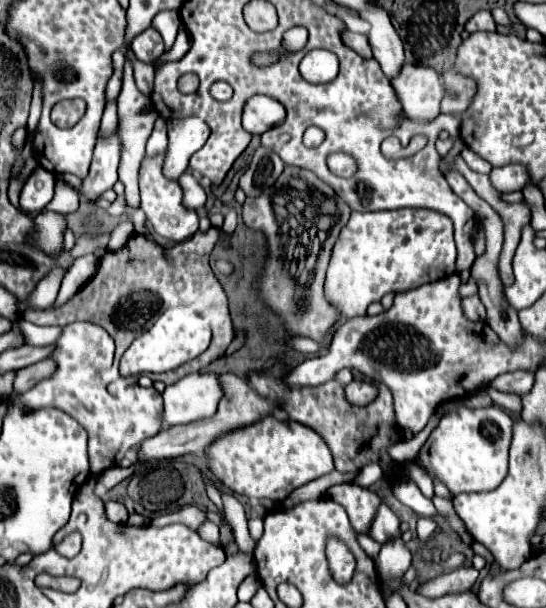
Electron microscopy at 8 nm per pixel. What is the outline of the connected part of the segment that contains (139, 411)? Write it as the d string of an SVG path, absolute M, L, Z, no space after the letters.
M75 323L73 329L63 329L61 337L57 339L57 351L51 359L57 361L57 373L51 379L45 379L37 383L33 389L21 395L23 403L27 403L31 409L43 409L43 407L55 407L71 415L89 435L89 463L91 463L91 477L99 475L101 471L119 465L119 461L125 457L125 453L139 445L143 439L157 435L163 427L163 397L155 389L143 389L139 385L125 387L125 381L121 375L113 375L113 353L115 345L111 335L103 331L103 327L93 323Z

